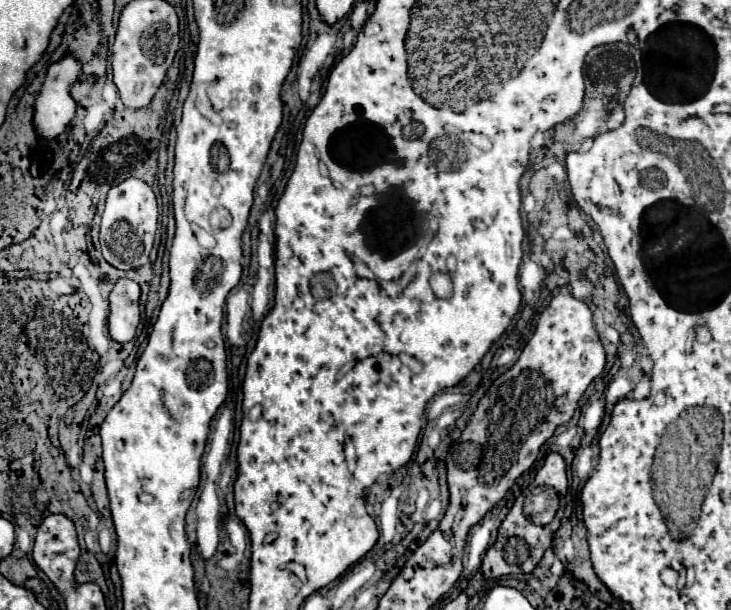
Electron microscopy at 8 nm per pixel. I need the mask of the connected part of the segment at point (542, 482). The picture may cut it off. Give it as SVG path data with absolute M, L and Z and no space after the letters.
M549 454L545 458L543 468L537 472L535 478L539 478L539 486L553 486L558 494L565 496L568 492L568 477L565 470L565 460L559 454Z

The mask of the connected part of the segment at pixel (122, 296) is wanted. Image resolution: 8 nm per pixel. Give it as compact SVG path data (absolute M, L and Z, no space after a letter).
M121 278L111 296L111 314L109 314L109 334L115 342L129 342L135 332L137 326L141 322L141 288L137 282L129 280L129 278Z

